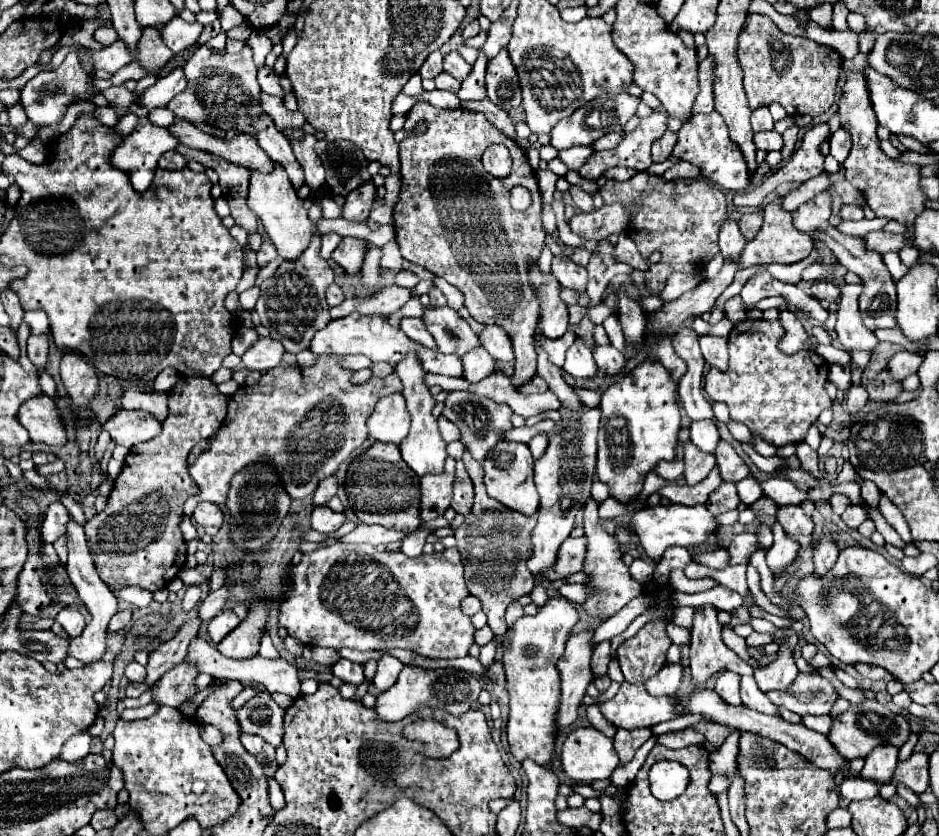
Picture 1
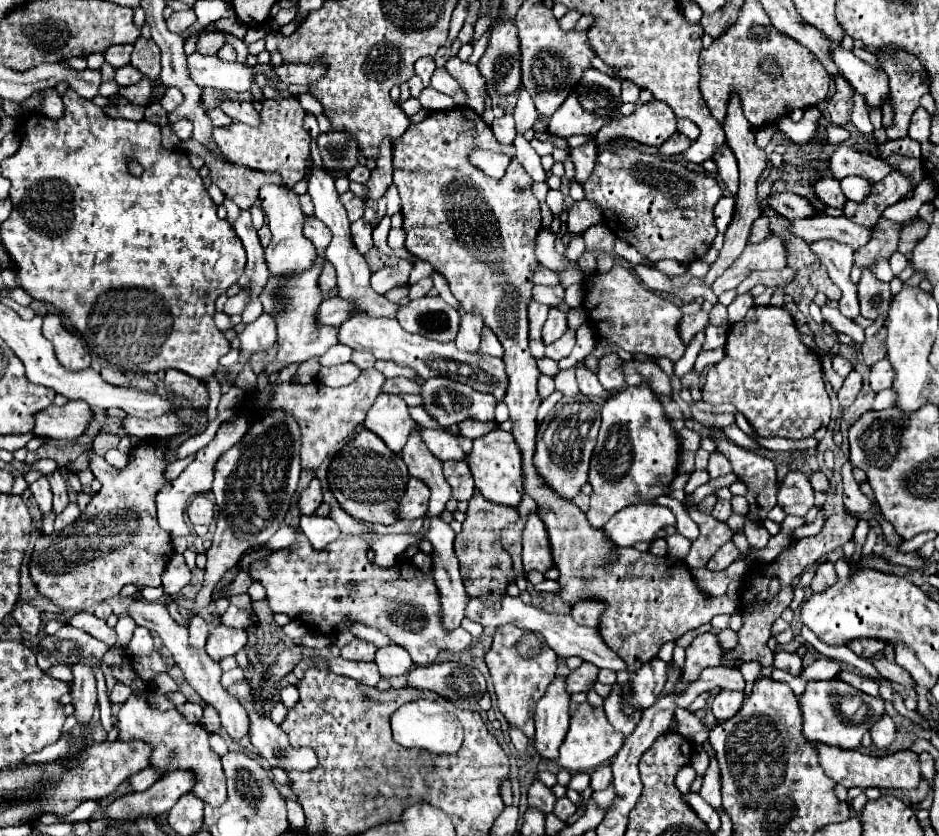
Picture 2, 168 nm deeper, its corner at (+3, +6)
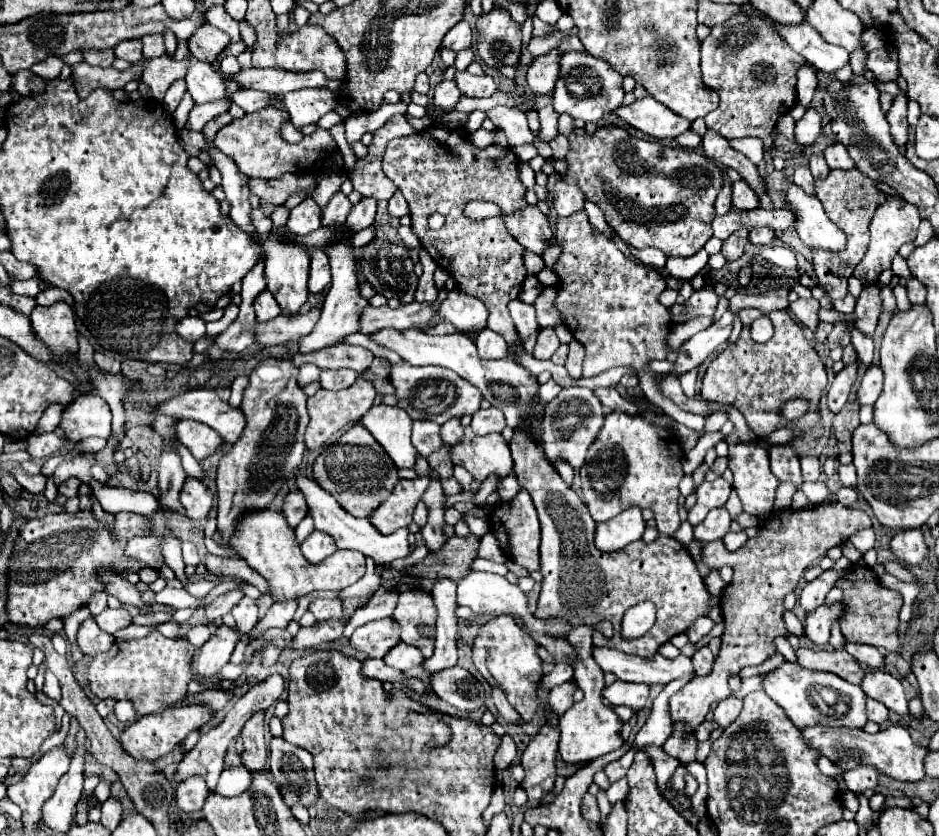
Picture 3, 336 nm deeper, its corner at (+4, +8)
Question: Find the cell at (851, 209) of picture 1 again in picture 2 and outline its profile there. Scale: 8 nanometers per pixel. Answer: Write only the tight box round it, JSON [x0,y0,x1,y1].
[815,177,845,209]

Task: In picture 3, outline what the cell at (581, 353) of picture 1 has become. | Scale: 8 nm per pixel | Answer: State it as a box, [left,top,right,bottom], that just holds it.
[594,387,638,413]

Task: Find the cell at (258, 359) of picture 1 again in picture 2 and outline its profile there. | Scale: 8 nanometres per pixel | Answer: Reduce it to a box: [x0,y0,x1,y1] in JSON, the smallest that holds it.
[239,313,277,355]

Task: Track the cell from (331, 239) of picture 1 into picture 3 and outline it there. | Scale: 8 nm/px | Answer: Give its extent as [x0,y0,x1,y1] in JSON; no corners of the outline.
[286,199,322,237]

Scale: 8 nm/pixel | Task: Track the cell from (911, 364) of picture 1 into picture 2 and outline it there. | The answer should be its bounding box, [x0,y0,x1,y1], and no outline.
[869,359,895,393]

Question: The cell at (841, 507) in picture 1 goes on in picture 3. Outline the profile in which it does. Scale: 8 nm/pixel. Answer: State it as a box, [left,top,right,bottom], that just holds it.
[802,457,820,481]

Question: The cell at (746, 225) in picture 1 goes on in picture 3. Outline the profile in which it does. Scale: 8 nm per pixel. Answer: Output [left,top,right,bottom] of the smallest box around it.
[750,227,776,245]

